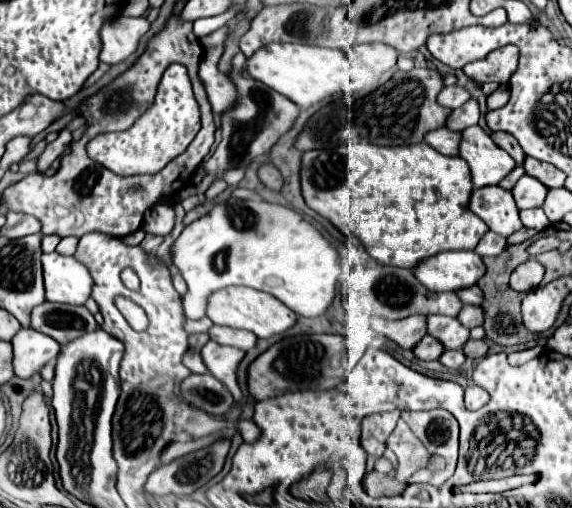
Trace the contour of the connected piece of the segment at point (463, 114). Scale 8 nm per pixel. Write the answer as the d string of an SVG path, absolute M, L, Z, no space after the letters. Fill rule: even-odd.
M469 99L463 107L455 109L449 119L447 119L447 125L451 131L463 131L471 125L477 125L479 121L479 103L475 99Z

